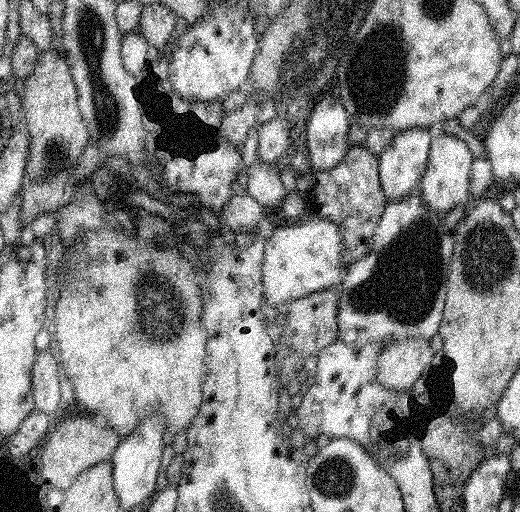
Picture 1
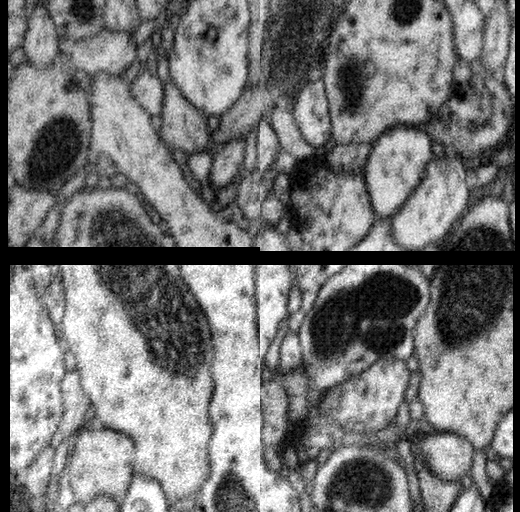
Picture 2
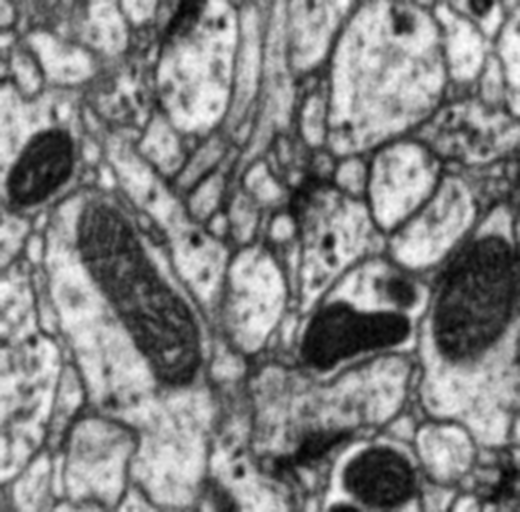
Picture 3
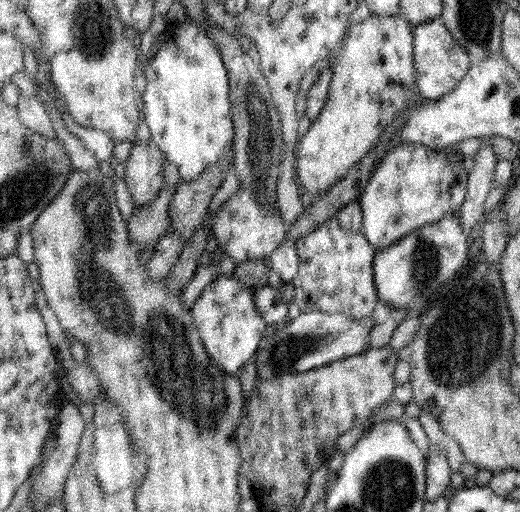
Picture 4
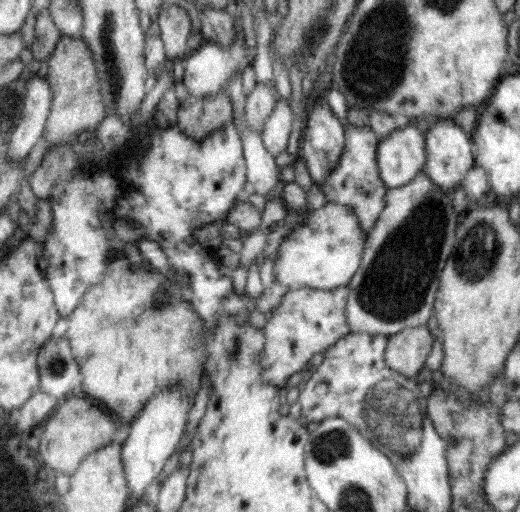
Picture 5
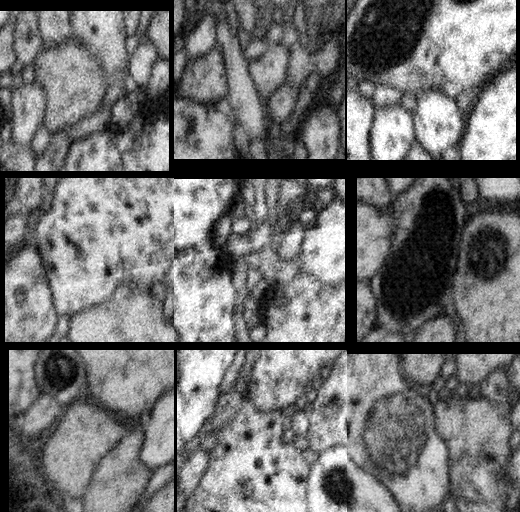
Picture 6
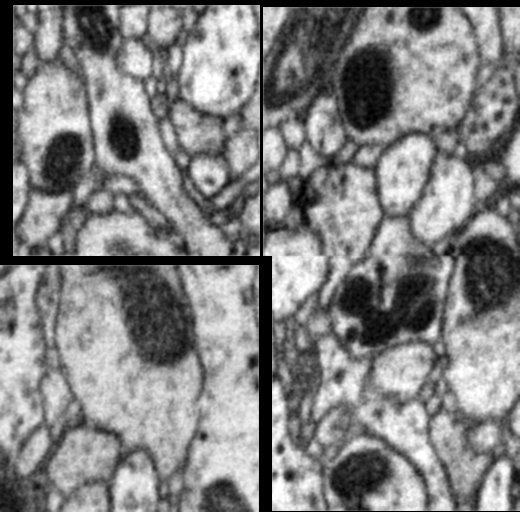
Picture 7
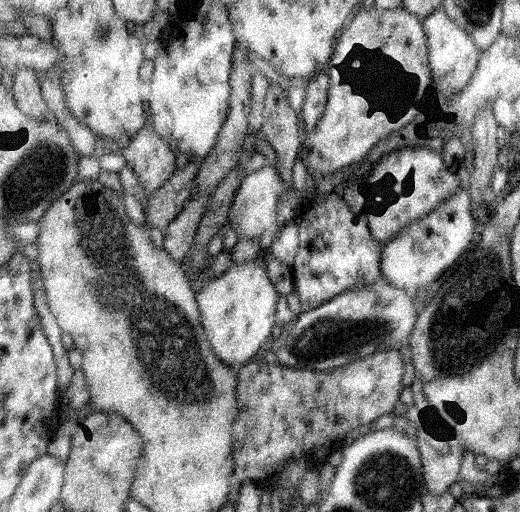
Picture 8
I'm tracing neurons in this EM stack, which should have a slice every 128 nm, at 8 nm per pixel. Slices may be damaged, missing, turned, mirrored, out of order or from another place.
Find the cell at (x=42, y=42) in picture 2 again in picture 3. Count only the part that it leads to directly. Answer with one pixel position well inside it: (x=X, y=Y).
(x=26, y=70)

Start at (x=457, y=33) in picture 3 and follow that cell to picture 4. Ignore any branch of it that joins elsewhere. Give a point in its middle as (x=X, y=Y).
(x=442, y=64)

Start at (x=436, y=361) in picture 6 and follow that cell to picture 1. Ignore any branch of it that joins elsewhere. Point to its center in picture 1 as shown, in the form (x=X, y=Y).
(x=403, y=364)

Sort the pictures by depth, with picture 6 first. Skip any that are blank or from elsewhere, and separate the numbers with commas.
6, 5, 1, 7, 2, 3, 8, 4

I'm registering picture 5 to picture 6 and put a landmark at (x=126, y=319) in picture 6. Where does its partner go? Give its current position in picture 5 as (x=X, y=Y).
(x=124, y=303)

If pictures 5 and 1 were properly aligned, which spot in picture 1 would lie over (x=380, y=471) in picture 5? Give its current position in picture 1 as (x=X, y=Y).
(x=375, y=495)

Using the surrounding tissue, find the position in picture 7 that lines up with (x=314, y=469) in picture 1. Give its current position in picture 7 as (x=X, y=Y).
(x=326, y=466)

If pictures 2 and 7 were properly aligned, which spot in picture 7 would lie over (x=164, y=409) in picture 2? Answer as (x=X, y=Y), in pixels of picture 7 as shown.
(x=154, y=409)

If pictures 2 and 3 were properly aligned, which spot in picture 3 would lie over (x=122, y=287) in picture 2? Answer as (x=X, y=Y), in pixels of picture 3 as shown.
(x=113, y=279)

